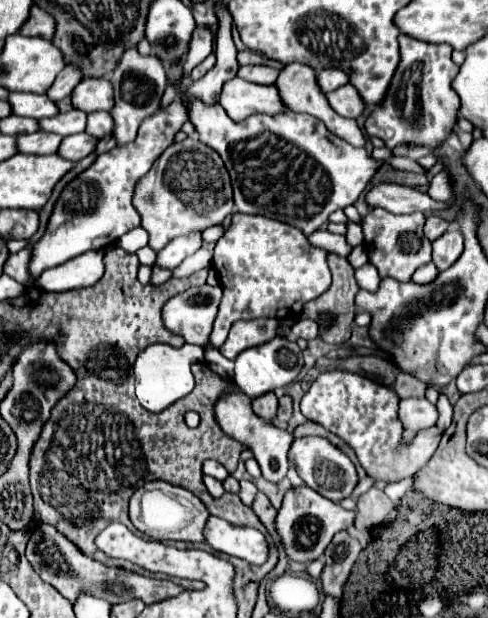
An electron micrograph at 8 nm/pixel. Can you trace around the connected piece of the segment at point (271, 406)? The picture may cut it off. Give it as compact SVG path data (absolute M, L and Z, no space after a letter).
M267 392L265 396L253 398L251 406L253 406L253 412L257 416L261 416L267 422L271 422L275 418L275 412L277 412L277 396L273 392Z

